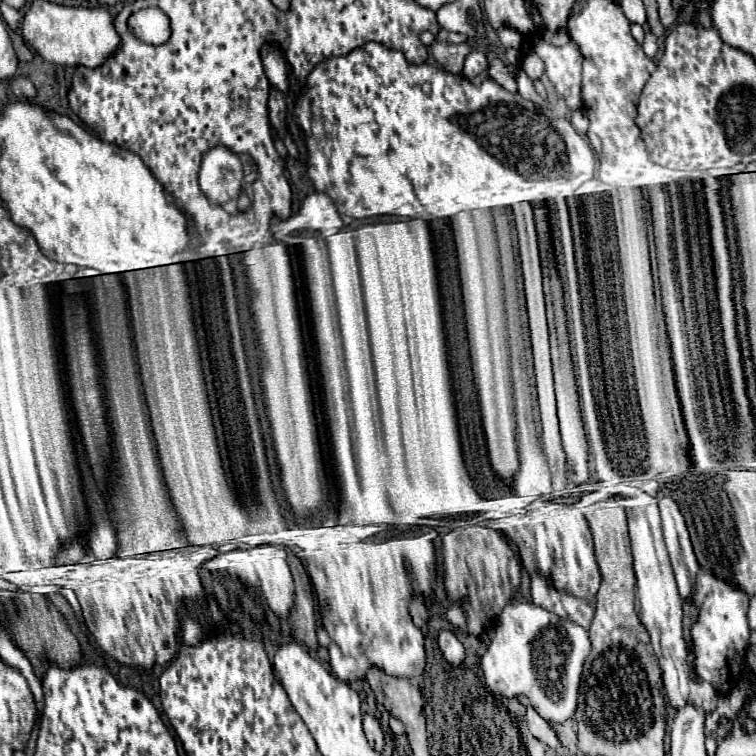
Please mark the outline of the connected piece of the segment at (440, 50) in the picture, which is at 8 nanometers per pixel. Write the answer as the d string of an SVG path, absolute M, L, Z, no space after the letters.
M434 41L432 43L434 59L448 71L448 73L462 73L462 61L466 57L464 45L444 45Z

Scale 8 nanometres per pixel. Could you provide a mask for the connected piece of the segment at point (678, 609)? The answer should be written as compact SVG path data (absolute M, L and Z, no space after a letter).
M634 491L624 497L626 499L622 505L628 515L634 571L636 571L636 581L638 581L636 585L638 585L638 599L640 599L640 621L652 639L652 647L658 657L658 665L662 669L664 701L668 707L674 707L674 709L682 709L686 705L698 705L698 709L712 713L718 707L718 693L712 689L712 685L698 683L690 677L688 651L686 651L686 641L682 637L682 615L684 615L682 599L678 595L672 565L670 565L668 551L662 537L658 503L654 497L642 491Z

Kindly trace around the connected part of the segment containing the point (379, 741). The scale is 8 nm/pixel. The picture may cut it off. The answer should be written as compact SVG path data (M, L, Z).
M364 715L364 719L362 719L362 727L364 727L364 735L366 735L366 739L368 739L368 743L372 745L372 749L374 751L382 751L384 749L384 733L382 733L382 729L380 729L380 723L378 723L378 719L374 717L374 715Z

